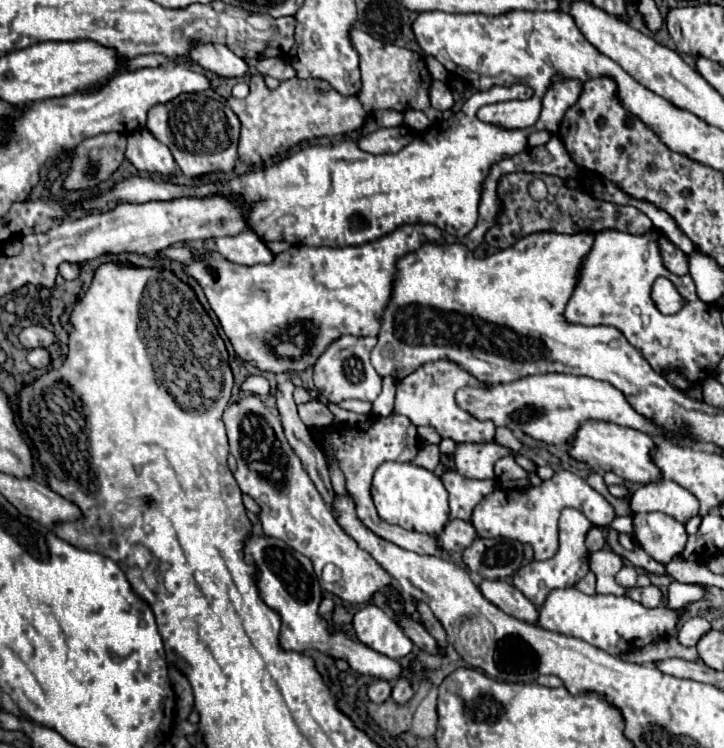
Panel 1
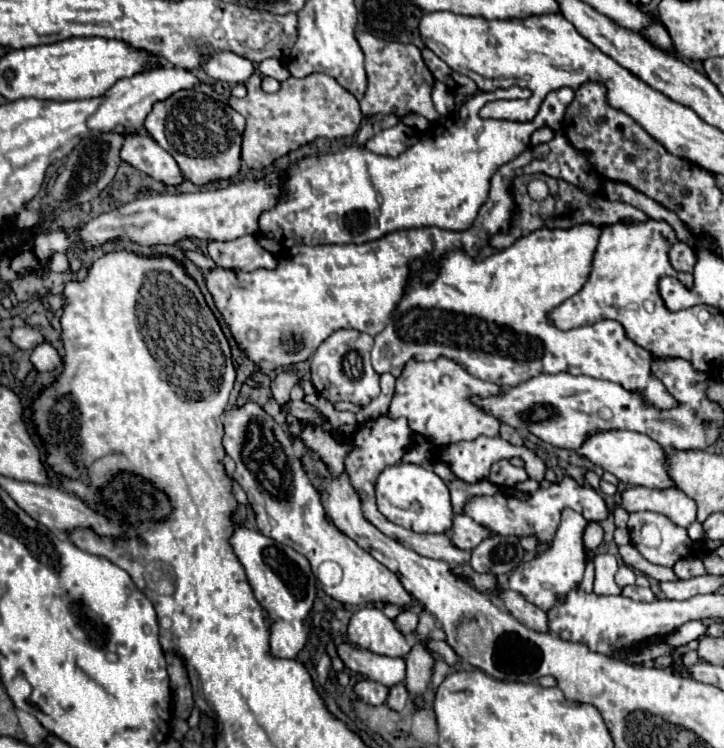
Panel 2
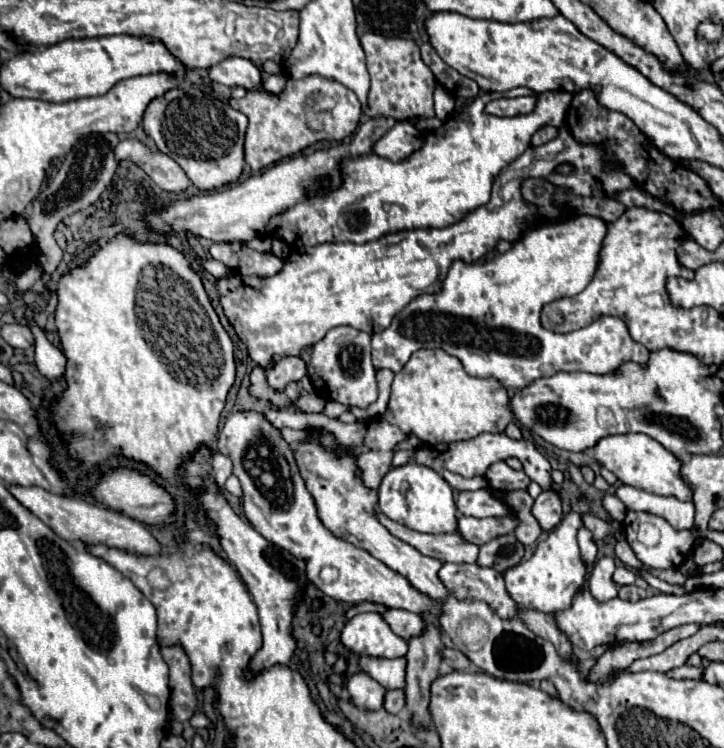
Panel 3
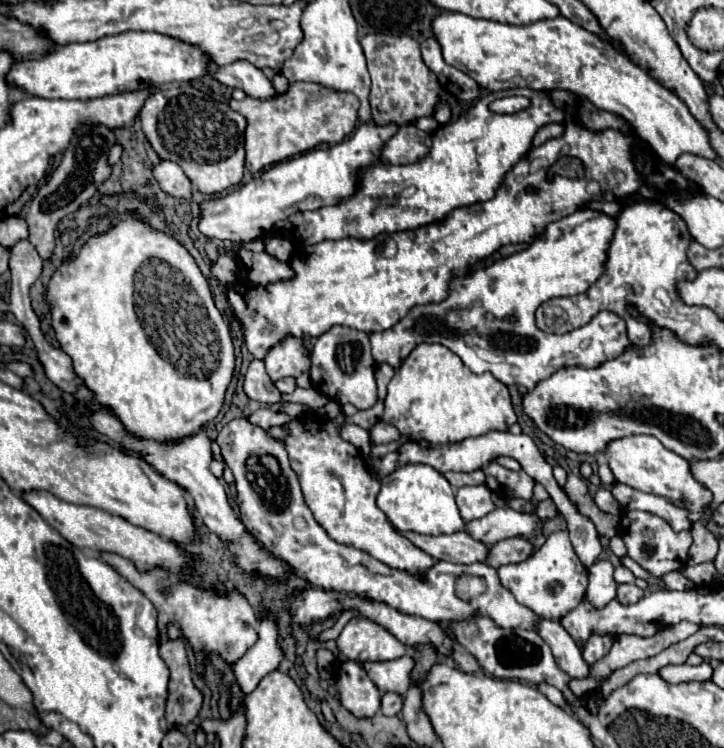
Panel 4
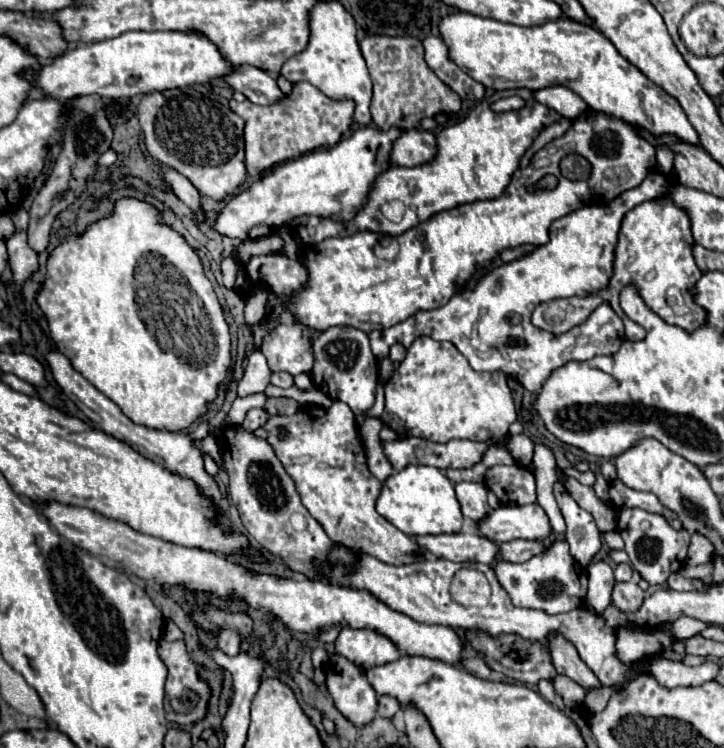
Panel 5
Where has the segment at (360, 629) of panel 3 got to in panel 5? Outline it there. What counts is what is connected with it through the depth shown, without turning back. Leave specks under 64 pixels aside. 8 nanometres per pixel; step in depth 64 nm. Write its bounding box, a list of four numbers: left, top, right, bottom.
[336,628,400,670]

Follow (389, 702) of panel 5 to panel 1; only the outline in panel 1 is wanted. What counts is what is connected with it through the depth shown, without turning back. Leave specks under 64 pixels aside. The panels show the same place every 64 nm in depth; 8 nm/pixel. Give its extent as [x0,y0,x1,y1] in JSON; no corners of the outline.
[392,678,414,704]

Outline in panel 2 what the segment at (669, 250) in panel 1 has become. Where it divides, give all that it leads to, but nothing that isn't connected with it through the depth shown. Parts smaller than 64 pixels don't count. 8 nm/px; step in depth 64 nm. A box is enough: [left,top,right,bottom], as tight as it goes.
[670,242,698,272]

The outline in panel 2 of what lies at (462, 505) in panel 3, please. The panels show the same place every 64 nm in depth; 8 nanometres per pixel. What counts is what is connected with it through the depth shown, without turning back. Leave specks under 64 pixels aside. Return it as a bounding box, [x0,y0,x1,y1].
[464,478,610,554]

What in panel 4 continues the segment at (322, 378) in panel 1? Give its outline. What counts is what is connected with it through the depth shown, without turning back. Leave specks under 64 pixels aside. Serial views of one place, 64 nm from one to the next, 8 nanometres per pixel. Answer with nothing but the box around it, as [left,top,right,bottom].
[310,326,378,410]

